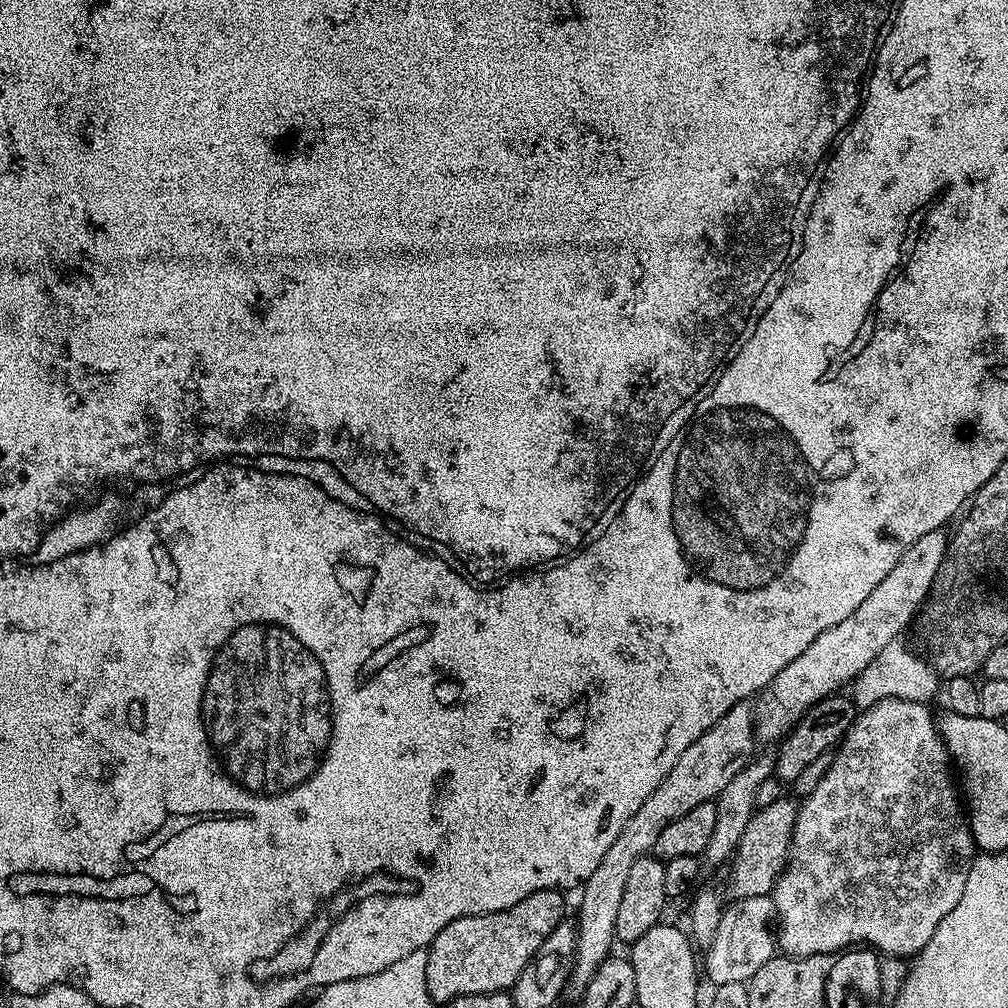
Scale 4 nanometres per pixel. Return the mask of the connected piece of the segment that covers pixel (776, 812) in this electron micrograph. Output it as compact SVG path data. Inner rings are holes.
M782 798L778 802L770 802L770 806L757 808L750 818L730 861L732 873L728 876L728 892L732 900L767 896L776 887L776 877L783 872L788 859L788 847L792 845L798 811L797 801L792 800Z

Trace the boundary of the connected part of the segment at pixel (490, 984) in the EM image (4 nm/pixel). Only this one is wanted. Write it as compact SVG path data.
M551 888L550 890L538 890L530 894L530 898L522 898L514 906L510 906L501 912L491 912L481 916L463 916L450 926L446 926L435 936L428 945L428 993L437 1005L447 1005L448 1001L459 996L473 996L474 994L486 994L487 992L503 992L511 989L522 970L535 958L542 942L565 919L563 891Z

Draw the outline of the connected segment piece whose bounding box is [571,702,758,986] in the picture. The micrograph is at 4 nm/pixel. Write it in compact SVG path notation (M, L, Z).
M748 702L735 704L726 714L722 714L722 718L718 718L718 722L714 722L714 726L710 726L710 730L706 730L706 734L702 734L702 738L686 746L686 754L678 758L674 770L670 770L658 790L654 790L654 794L650 794L650 798L638 806L638 814L634 814L634 818L622 826L622 834L614 838L614 846L606 850L606 858L602 858L598 870L594 870L594 874L590 874L590 878L582 885L584 897L580 900L580 920L576 930L576 955L571 978L573 985L588 984L594 970L598 970L601 962L613 951L618 906L622 902L622 890L626 890L626 878L634 862L652 852L654 842L658 842L658 834L662 834L670 822L690 814L694 806L715 801L730 780L752 760L756 747L758 741L753 705Z

